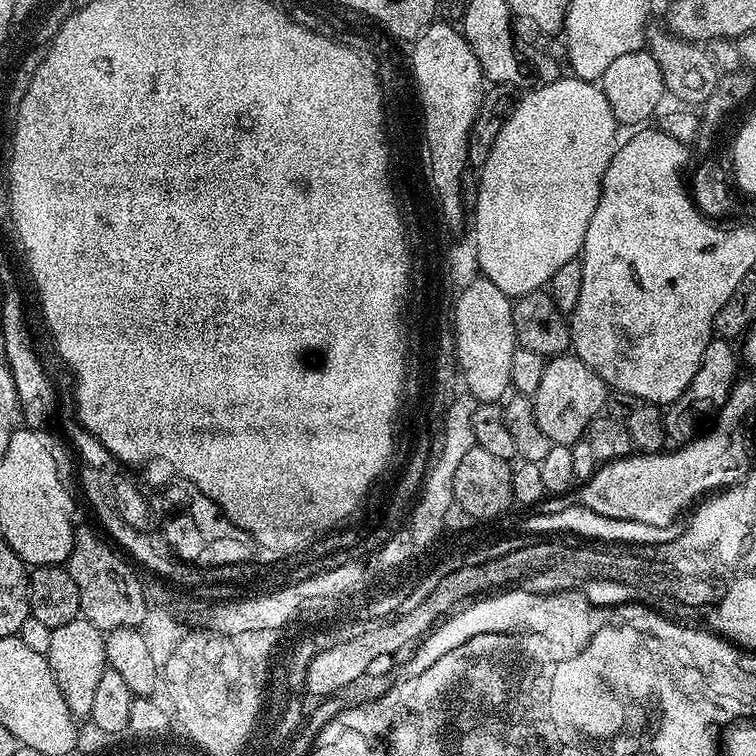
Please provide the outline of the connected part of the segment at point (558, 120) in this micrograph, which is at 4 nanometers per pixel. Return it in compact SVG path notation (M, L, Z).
M571 74L549 84L541 83L539 87L534 89L529 96L521 95L517 99L511 116L502 126L502 134L498 134L494 147L490 150L490 158L486 158L486 162L478 169L480 188L477 206L474 209L474 215L476 215L474 243L477 246L477 262L480 264L483 279L494 282L494 286L498 286L498 290L505 292L510 298L541 291L552 276L558 274L559 268L566 266L566 262L575 260L581 255L586 238L586 226L590 226L590 218L594 218L594 210L598 206L600 187L604 181L606 166L610 166L612 156L618 147L618 139L616 140L618 125L610 110L610 102L606 102L603 87L597 86L591 80L578 80Z

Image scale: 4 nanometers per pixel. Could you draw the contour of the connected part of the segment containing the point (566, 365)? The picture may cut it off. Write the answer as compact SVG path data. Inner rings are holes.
M574 354L553 356L544 365L542 382L538 386L534 403L538 426L553 444L573 445L587 433L593 420L604 410L604 400L609 389L602 378Z

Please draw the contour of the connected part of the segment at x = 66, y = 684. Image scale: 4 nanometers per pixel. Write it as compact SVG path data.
M83 618L58 626L50 634L48 665L54 674L54 682L58 682L58 690L62 690L62 698L66 698L66 706L77 718L88 718L92 715L94 693L108 663L104 638L105 633Z

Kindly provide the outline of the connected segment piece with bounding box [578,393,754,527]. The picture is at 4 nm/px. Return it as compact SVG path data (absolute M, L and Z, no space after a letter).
M730 393L724 409L711 425L712 432L705 431L675 450L633 454L597 467L596 473L583 481L579 503L606 518L626 519L649 526L670 526L691 500L699 501L725 486L732 486L732 476L736 476L740 468L750 468L750 460L740 460L740 456L736 456L736 444L728 440L728 432L732 432L732 424L744 424L745 415L753 408L753 402L736 404L736 396Z

